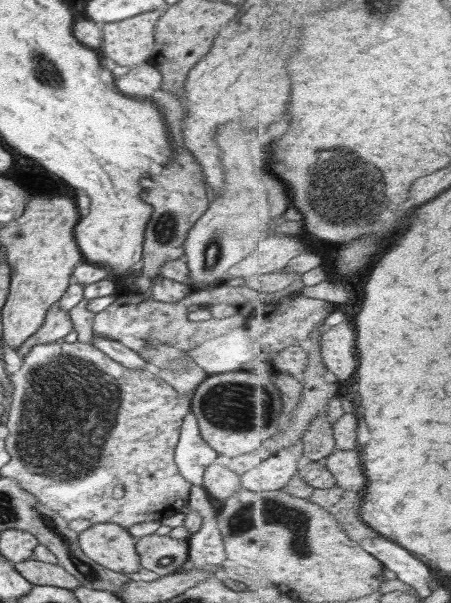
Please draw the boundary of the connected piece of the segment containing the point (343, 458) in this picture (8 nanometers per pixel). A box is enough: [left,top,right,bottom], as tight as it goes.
[326,449,369,493]

